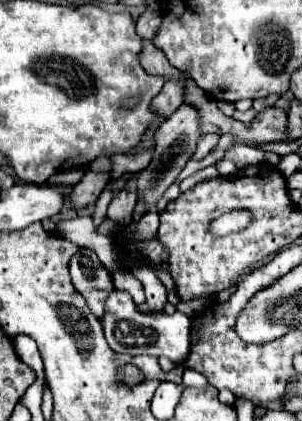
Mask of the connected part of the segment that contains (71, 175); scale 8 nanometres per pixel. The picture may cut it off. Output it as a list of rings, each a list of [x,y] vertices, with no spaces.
[[[76,169],[76,171],[66,171],[66,173],[56,173],[50,177],[48,183],[52,185],[76,185],[82,177],[82,169]]]

